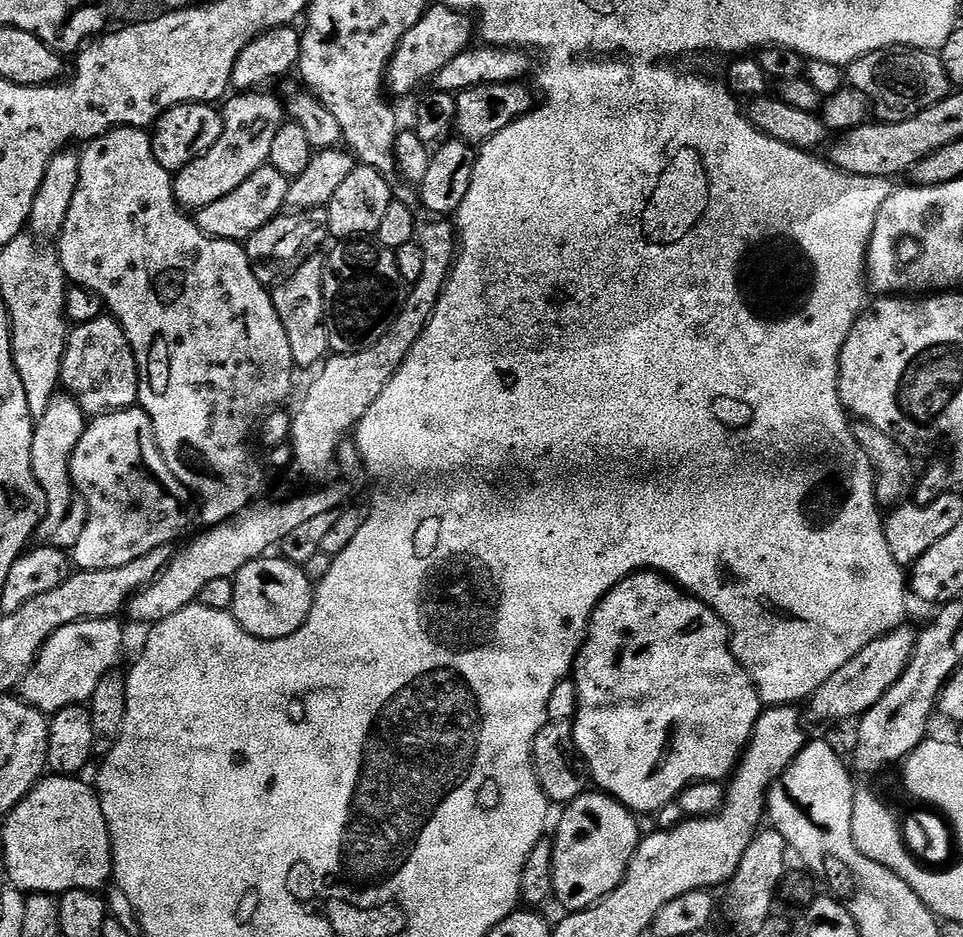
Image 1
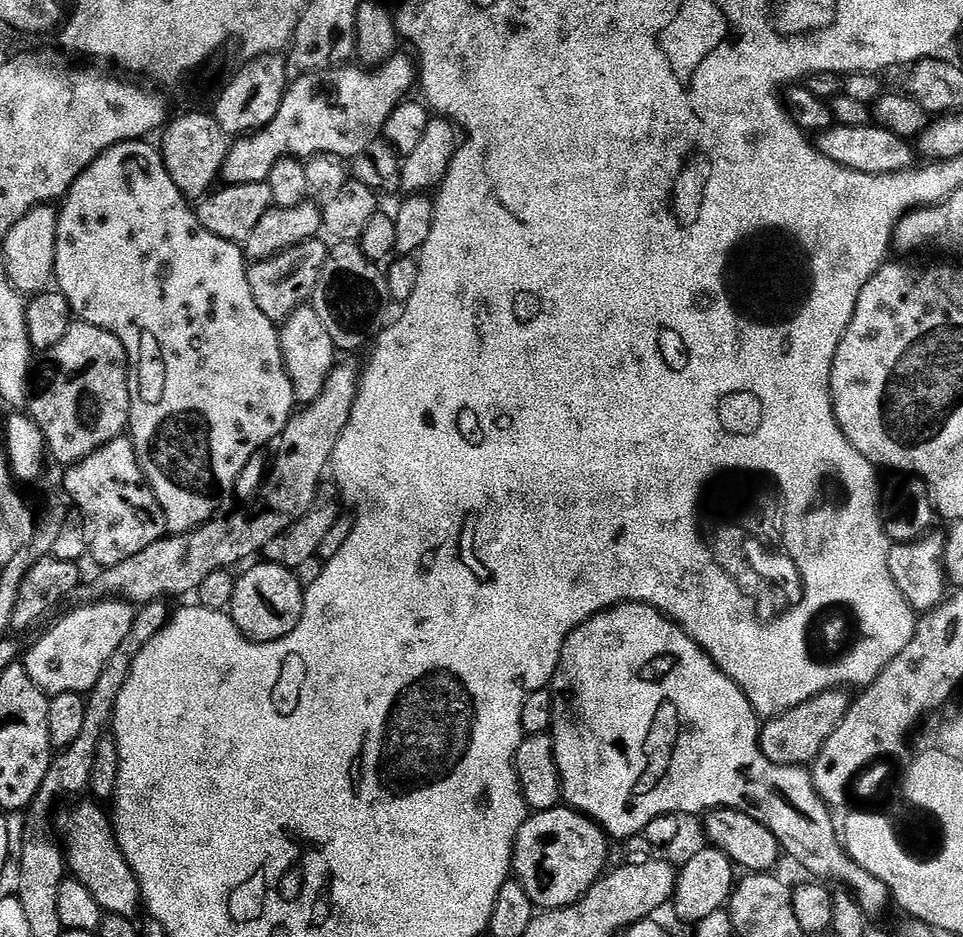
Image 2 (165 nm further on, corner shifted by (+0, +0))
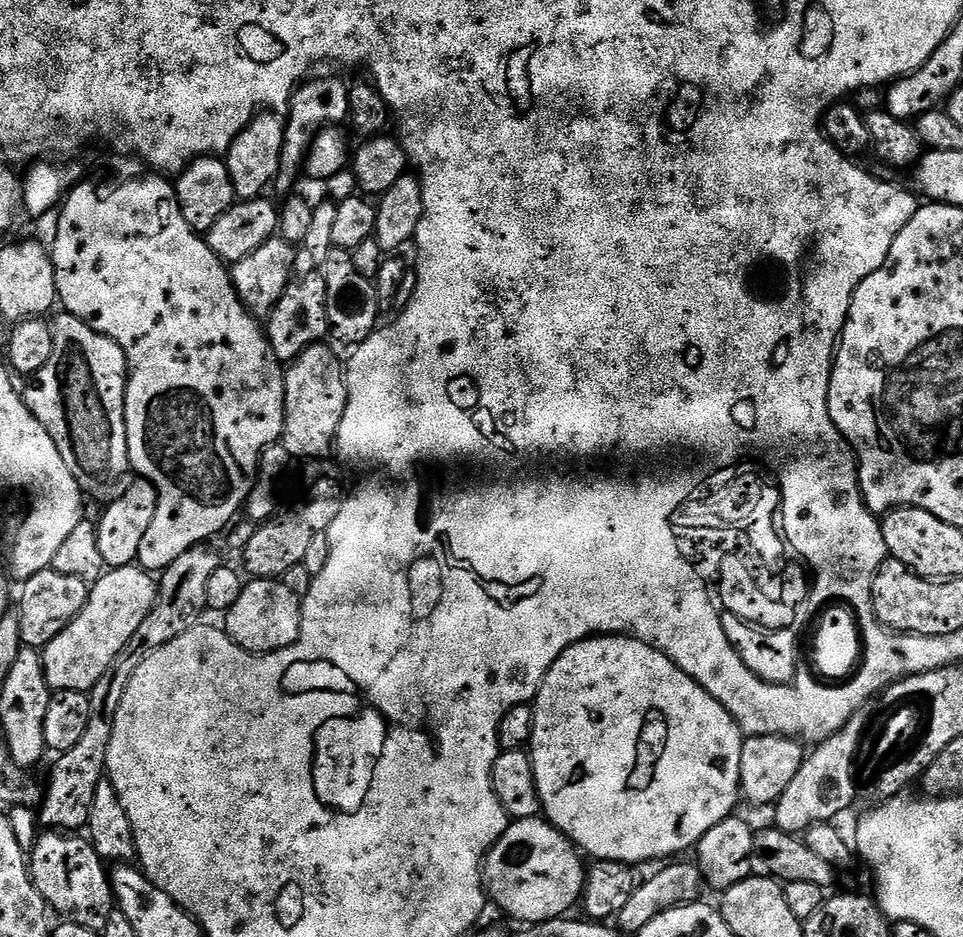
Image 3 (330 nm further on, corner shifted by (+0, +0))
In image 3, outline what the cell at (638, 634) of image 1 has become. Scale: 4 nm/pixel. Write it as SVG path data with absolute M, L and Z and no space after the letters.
M597 634L570 645L544 675L540 692L532 704L532 713L534 722L530 755L543 815L548 823L554 825L563 836L567 836L581 853L589 852L593 861L613 860L638 865L679 857L676 856L679 852L684 852L687 848L688 851L695 849L702 834L706 834L710 826L718 826L718 822L733 815L737 811L736 803L741 803L740 763L745 733L736 725L736 720L728 713L726 706L715 700L693 676L686 674L683 668L678 667L667 654L659 652L653 644L642 642L635 636Z

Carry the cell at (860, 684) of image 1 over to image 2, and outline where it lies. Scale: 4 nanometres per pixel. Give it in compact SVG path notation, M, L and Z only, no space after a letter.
M828 688L790 711L771 717L760 730L760 749L766 758L775 764L811 765L822 746L826 746L830 734L834 734L842 718L846 718L850 705L850 696L846 693L844 688Z

